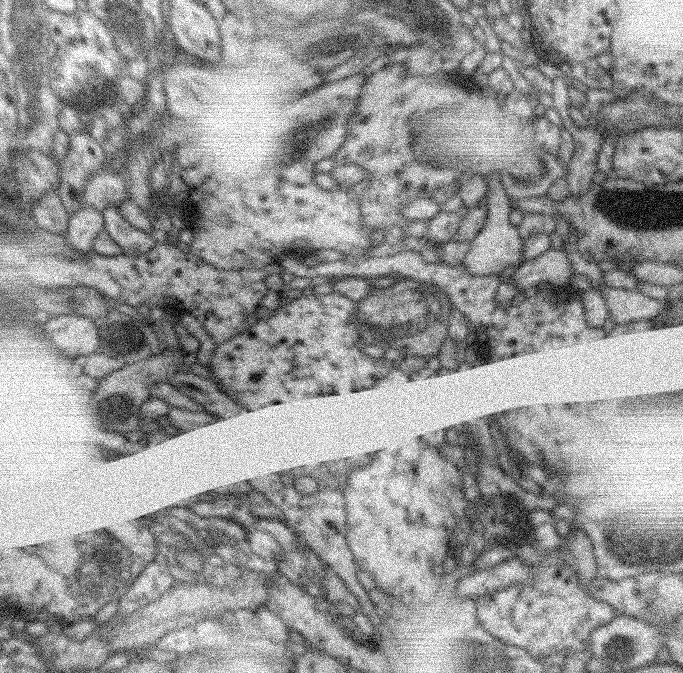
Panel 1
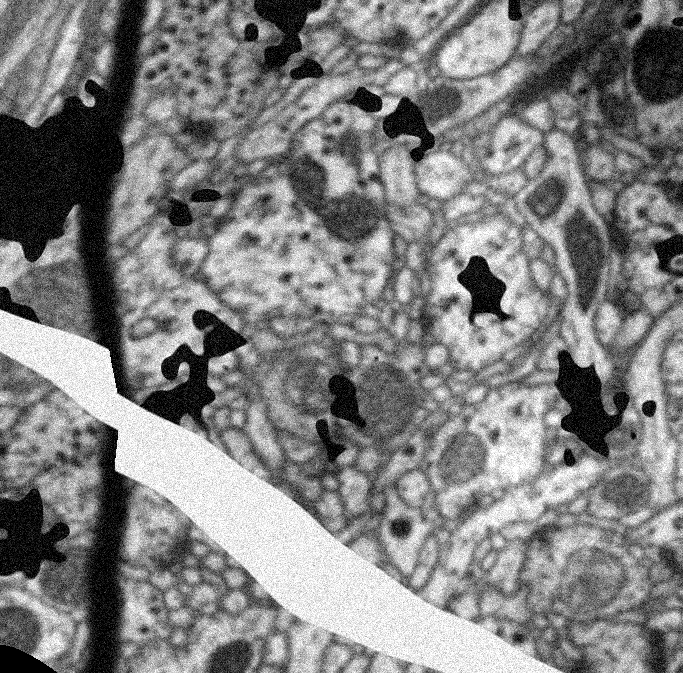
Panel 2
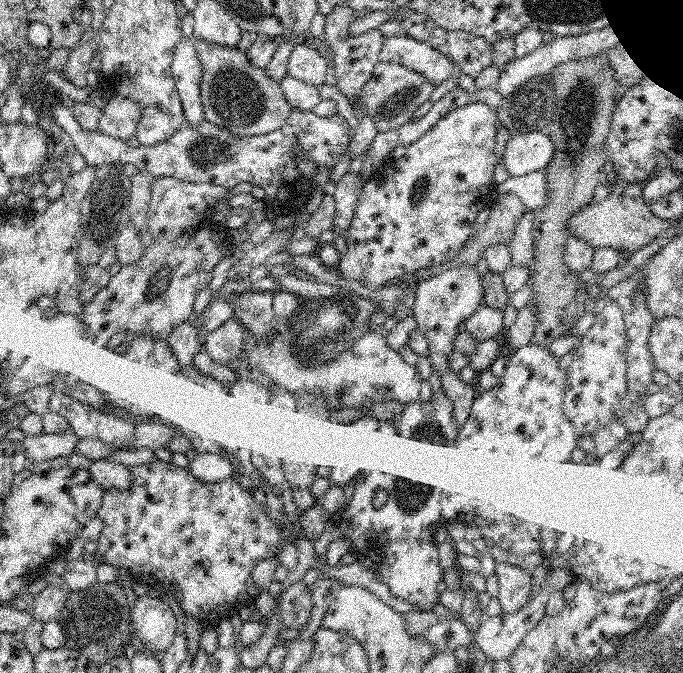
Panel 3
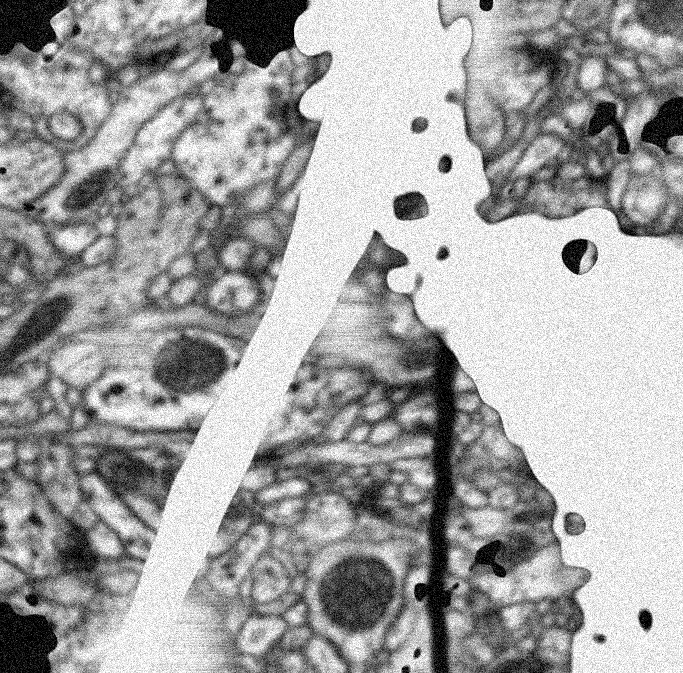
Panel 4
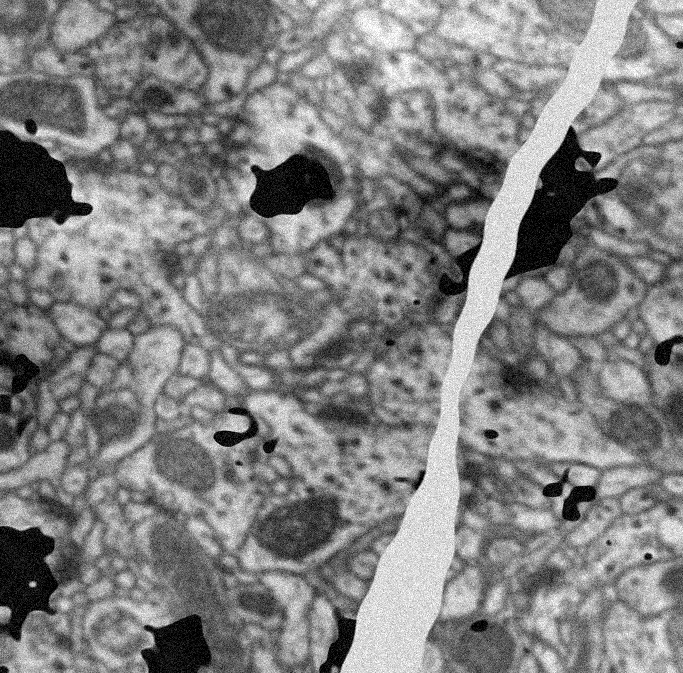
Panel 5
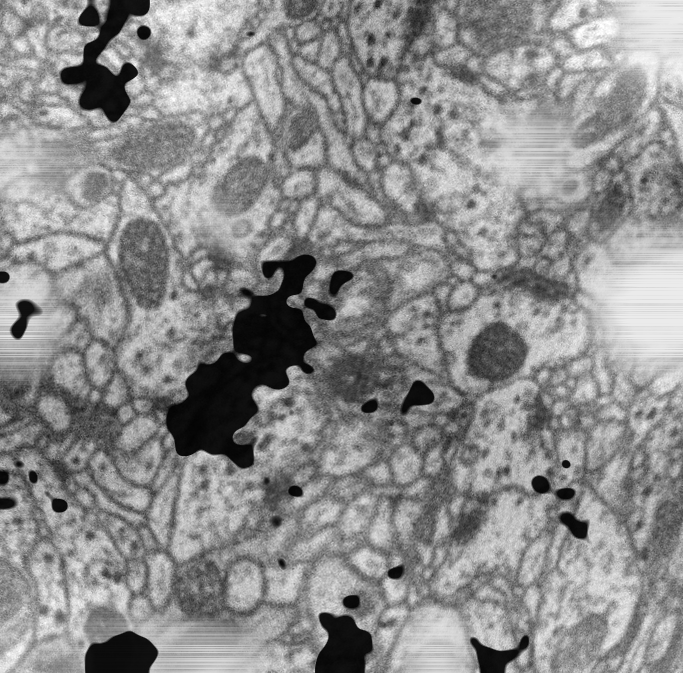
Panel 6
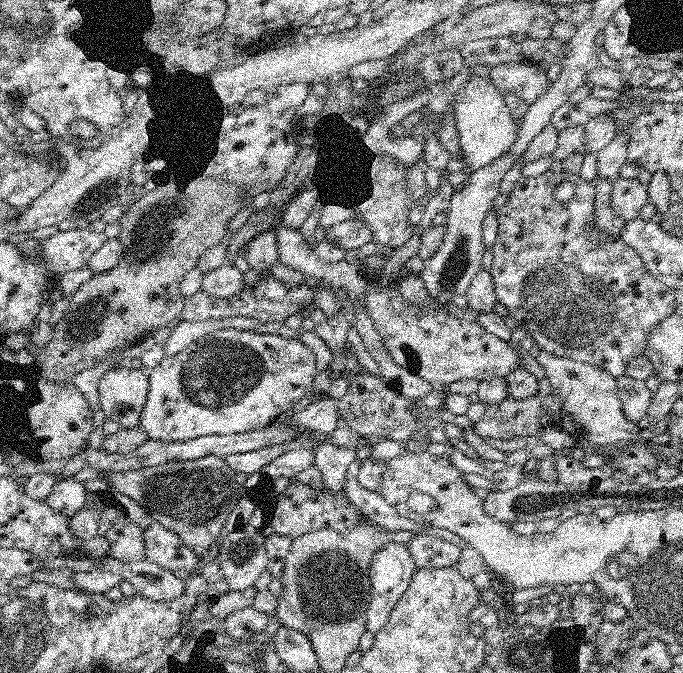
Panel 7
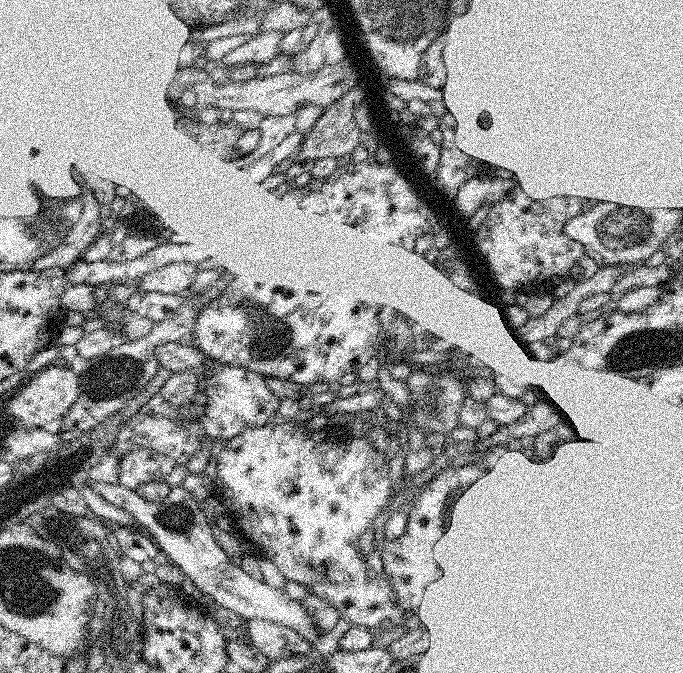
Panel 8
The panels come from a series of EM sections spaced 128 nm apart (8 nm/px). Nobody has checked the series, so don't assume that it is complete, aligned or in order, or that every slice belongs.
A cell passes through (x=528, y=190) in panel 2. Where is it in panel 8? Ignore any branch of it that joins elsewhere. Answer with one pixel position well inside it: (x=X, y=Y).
(x=182, y=533)

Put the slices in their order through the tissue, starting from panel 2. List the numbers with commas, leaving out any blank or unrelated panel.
2, 8, 1, 5, 6, 3, 4, 7

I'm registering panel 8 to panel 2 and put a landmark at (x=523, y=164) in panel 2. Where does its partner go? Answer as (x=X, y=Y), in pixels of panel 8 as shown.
(x=147, y=477)

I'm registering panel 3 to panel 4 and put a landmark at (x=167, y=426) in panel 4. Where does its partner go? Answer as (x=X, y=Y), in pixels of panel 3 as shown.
(x=411, y=154)

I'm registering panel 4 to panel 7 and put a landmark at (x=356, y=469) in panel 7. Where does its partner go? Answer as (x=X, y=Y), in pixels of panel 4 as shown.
(x=392, y=486)

